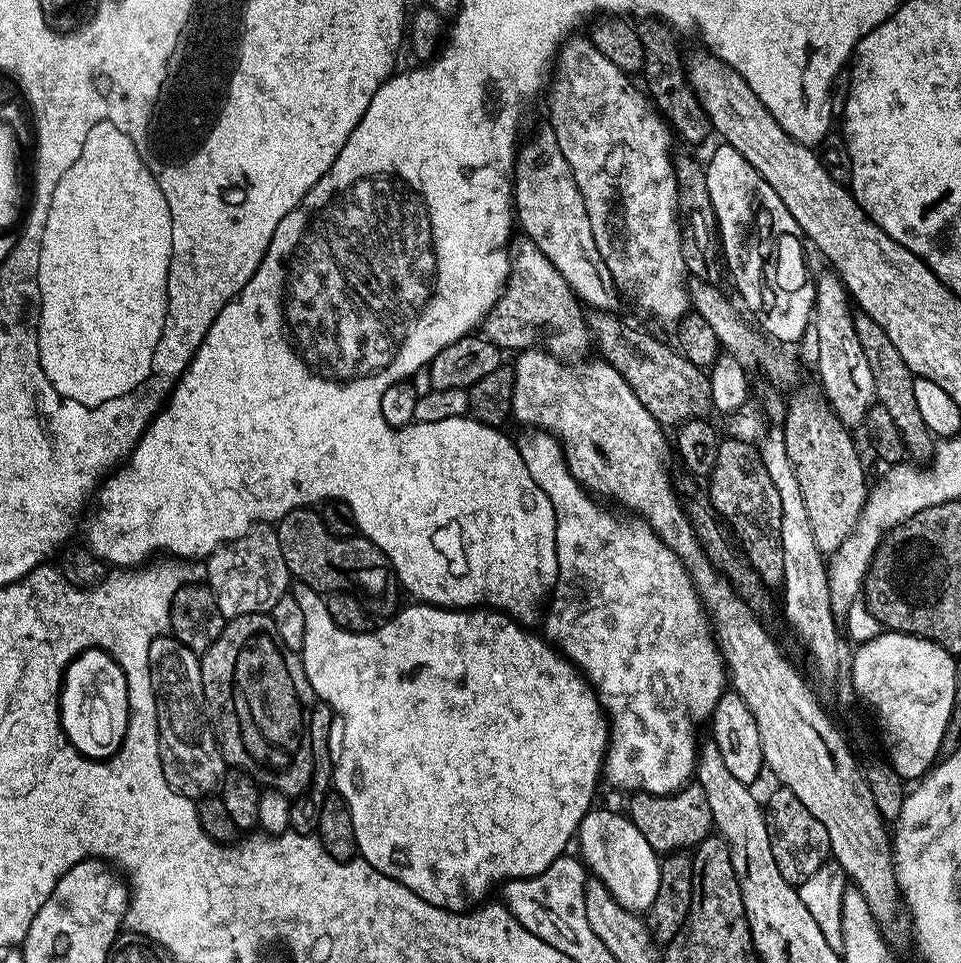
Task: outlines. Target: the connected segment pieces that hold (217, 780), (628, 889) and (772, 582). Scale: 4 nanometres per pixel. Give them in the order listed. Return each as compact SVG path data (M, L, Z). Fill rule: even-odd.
M171 634L153 639L148 655L152 669L152 689L158 714L160 757L166 782L177 792L196 802L219 789L226 771L224 757L216 747L212 725L206 722L206 705L200 656Z
M596 806L582 818L578 829L578 844L579 840L581 852L579 852L579 855L582 857L583 863L591 871L592 868L596 871L593 873L608 885L608 890L612 893L614 899L628 912L647 913L648 907L654 902L654 894L658 894L658 874L660 873L661 857L650 846L650 842L646 842L646 838L642 838L638 826L634 826L627 815L620 813L619 816L618 813L611 812L608 808Z
M731 438L721 439L718 446L718 462L714 466L712 475L706 480L706 495L716 507L716 515L724 521L738 545L748 565L755 570L760 583L769 589L779 589L784 583L782 574L782 498L778 498L778 486L770 474L766 474L766 466L760 457L759 447L755 443L748 443Z

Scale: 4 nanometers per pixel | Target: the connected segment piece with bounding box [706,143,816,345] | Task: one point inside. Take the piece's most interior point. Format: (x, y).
(761, 245)

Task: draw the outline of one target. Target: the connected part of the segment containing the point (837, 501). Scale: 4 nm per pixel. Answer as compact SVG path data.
M819 395L796 396L789 399L784 414L784 441L786 454L798 478L798 486L802 492L802 502L806 504L806 518L810 520L810 530L814 534L814 542L821 553L831 554L846 542L846 538L854 530L858 518L862 514L864 504L868 501L870 480L864 477L864 464L860 461L860 452L852 441L853 436L832 410L826 407L825 401Z

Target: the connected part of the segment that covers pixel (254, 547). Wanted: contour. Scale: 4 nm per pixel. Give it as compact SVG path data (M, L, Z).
M257 527L247 532L242 539L217 548L207 557L206 564L206 583L218 602L218 610L222 610L225 618L259 612L271 613L278 598L289 595L290 573L286 566L286 558L282 558L282 546L271 527Z

